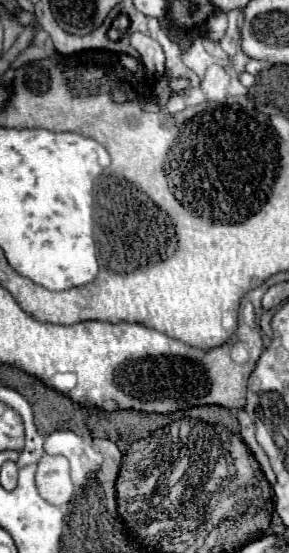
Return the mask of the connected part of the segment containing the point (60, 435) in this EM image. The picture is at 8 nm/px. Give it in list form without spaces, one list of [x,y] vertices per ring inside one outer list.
[[[56,430],[48,434],[44,442],[44,450],[48,454],[62,454],[68,458],[72,468],[72,480],[78,486],[86,484],[88,474],[98,470],[102,464],[100,452],[96,452],[84,438],[76,436],[70,430]]]

